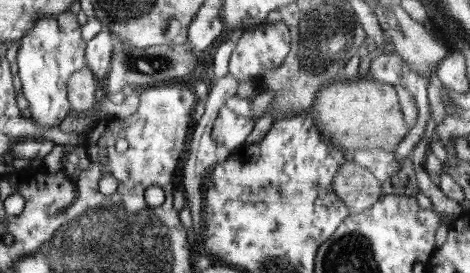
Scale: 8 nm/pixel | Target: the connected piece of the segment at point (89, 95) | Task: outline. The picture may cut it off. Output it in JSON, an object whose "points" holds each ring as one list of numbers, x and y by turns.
{"points":[[87,66,72,74,67,82,67,97,71,109,76,112,84,112,84,110,95,107,98,100,97,90,100,86,101,81]]}

